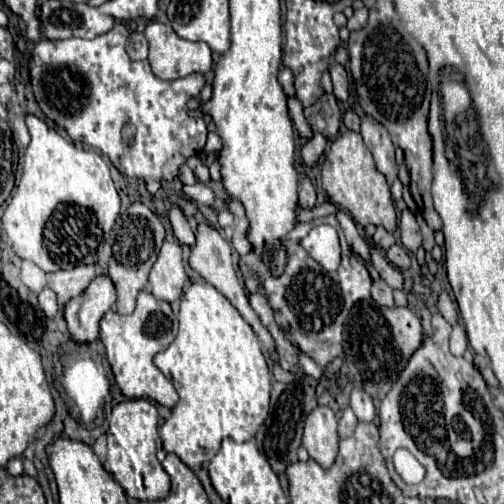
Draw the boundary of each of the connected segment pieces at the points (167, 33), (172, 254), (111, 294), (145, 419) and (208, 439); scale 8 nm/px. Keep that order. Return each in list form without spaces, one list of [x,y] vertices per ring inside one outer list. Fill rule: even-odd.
[[[150,22],[144,30],[148,46],[150,46],[150,54],[148,54],[148,62],[152,66],[152,72],[160,78],[160,80],[174,80],[174,78],[182,78],[188,76],[192,72],[208,72],[212,68],[212,52],[208,48],[208,44],[204,42],[190,42],[180,38],[174,28],[170,24],[162,24],[162,22]]]
[[[164,242],[156,264],[150,272],[150,290],[158,300],[180,300],[186,282],[182,248],[178,242]]]
[[[96,276],[90,286],[76,298],[72,298],[64,308],[64,318],[68,332],[76,342],[98,340],[98,322],[112,310],[116,302],[116,290],[108,276]]]
[[[126,400],[116,404],[108,428],[108,464],[114,480],[124,488],[126,496],[136,500],[160,500],[170,492],[170,476],[156,458],[158,412],[148,400]]]
[[[194,282],[180,300],[178,322],[180,328],[174,342],[164,352],[154,356],[154,364],[164,374],[166,370],[170,372],[172,384],[180,396],[178,404],[172,408],[172,416],[160,426],[160,438],[166,452],[174,452],[184,464],[188,464],[188,468],[198,472],[200,468],[208,466],[210,460],[216,456],[216,452],[220,450],[220,442],[226,436],[226,430],[234,430],[234,440],[238,442],[254,438],[256,430],[264,422],[264,416],[268,416],[272,374],[254,330],[230,304],[230,300],[222,296],[214,286],[206,282]]]

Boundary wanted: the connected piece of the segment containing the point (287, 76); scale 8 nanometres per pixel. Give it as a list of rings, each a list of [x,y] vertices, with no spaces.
[[[282,68],[282,70],[280,70],[278,82],[282,84],[286,96],[292,96],[292,94],[294,94],[294,76],[292,76],[292,72],[290,72],[288,68]]]

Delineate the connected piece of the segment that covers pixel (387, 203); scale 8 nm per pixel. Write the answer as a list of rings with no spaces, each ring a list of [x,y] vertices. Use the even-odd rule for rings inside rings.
[[[344,130],[330,146],[330,152],[326,154],[326,160],[322,164],[322,186],[328,192],[330,200],[348,212],[356,224],[360,226],[384,226],[388,232],[396,230],[396,212],[394,202],[388,190],[388,184],[384,176],[376,170],[372,152],[364,146],[362,136],[358,132]]]

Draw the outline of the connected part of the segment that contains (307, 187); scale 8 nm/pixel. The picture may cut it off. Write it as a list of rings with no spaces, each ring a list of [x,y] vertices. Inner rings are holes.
[[[304,178],[304,180],[300,182],[298,196],[300,196],[298,206],[300,206],[302,210],[312,210],[312,208],[316,206],[316,190],[314,190],[314,186],[312,186],[312,182],[310,182],[308,178]]]

